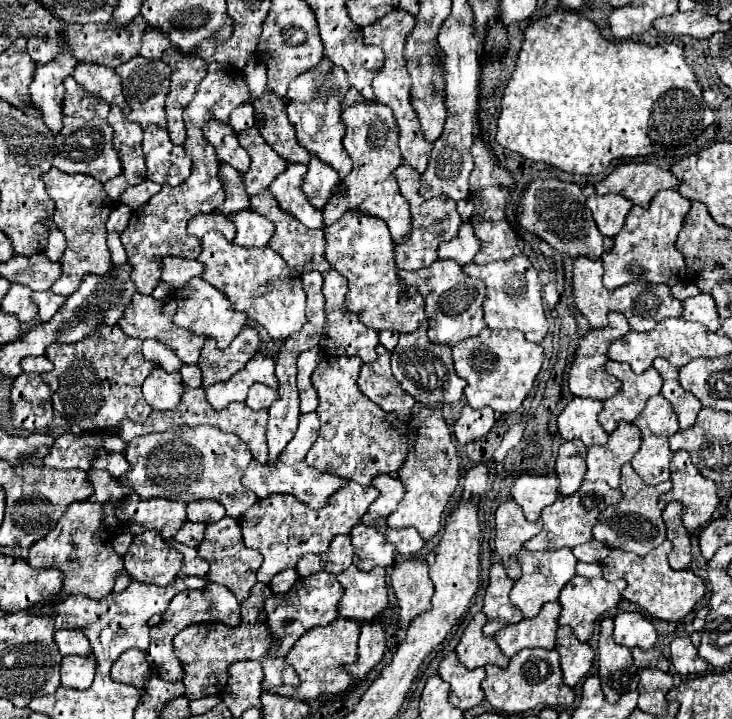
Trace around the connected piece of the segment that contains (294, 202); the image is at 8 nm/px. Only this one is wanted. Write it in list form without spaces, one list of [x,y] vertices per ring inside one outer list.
[[[289,164],[287,170],[273,180],[269,190],[279,202],[279,208],[283,212],[295,216],[309,228],[321,228],[323,214],[317,208],[313,208],[309,200],[305,200],[305,194],[301,192],[305,172],[307,172],[305,164]]]

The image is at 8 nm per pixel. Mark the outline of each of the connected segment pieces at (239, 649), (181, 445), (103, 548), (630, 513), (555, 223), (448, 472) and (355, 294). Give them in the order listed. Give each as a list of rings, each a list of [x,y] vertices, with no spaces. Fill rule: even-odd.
[[[255,584],[251,588],[249,598],[241,604],[241,622],[237,626],[225,626],[225,624],[193,624],[179,632],[173,638],[173,652],[181,660],[185,668],[185,696],[189,700],[193,698],[205,698],[221,694],[227,684],[227,666],[239,660],[259,660],[269,652],[271,640],[269,630],[265,626],[265,612],[261,606],[271,596],[271,588],[267,584]]]
[[[213,426],[169,428],[159,434],[147,434],[147,436],[135,438],[127,444],[123,456],[127,458],[131,470],[125,476],[121,476],[119,482],[123,486],[129,486],[141,498],[159,496],[159,498],[181,500],[181,502],[191,502],[191,500],[199,500],[199,498],[217,498],[223,504],[223,508],[227,510],[227,516],[239,520],[257,500],[257,496],[241,484],[241,476],[253,458],[249,454],[251,452],[249,452],[247,444],[243,444],[237,436],[225,434]]]
[[[73,502],[67,508],[65,516],[61,516],[57,526],[45,538],[37,540],[33,548],[29,548],[31,552],[27,556],[27,562],[33,568],[57,568],[59,572],[63,572],[69,594],[81,594],[93,600],[109,596],[115,574],[123,570],[123,560],[113,552],[111,536],[101,530],[101,520],[103,516],[97,502]]]
[[[625,464],[621,468],[621,500],[613,504],[611,508],[605,508],[601,516],[597,518],[597,524],[593,526],[593,540],[605,544],[607,548],[619,548],[625,552],[635,552],[639,556],[645,556],[649,550],[659,546],[665,540],[665,524],[661,518],[661,508],[657,504],[659,496],[671,488],[671,482],[663,482],[657,486],[647,486],[631,468],[631,464]]]
[[[531,178],[523,190],[523,196],[515,208],[517,222],[531,234],[545,240],[557,252],[565,252],[571,258],[587,256],[601,258],[613,246],[613,240],[601,236],[597,230],[589,208],[585,206],[583,190],[573,182],[563,182],[557,178]]]
[[[423,406],[423,416],[413,416],[413,420],[409,420],[409,454],[397,470],[397,478],[405,486],[405,496],[397,506],[397,512],[387,518],[387,524],[391,528],[411,526],[423,540],[433,538],[441,530],[443,510],[455,494],[459,482],[459,456],[441,408]]]
[[[347,212],[337,224],[325,230],[327,250],[325,258],[333,268],[349,280],[347,310],[359,316],[359,320],[377,332],[413,332],[426,320],[425,300],[420,293],[407,288],[397,280],[397,268],[393,258],[393,240],[389,236],[387,224],[377,216],[363,216],[363,212]],[[407,288],[413,296],[411,302],[401,300],[399,292]]]

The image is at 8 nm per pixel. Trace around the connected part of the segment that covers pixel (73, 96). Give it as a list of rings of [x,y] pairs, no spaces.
[[[73,76],[65,78],[65,96],[63,96],[63,114],[65,116],[75,116],[75,118],[103,118],[107,120],[109,114],[109,104],[89,92],[85,92]]]

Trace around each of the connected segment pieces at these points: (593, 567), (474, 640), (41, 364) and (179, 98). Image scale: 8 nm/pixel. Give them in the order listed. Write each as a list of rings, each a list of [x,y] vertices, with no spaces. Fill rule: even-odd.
[[[577,562],[577,574],[585,576],[585,578],[601,578],[601,566],[599,564],[585,564],[585,562]]]
[[[479,612],[477,616],[473,616],[473,620],[469,622],[469,626],[465,628],[455,652],[457,658],[461,660],[463,666],[467,668],[475,668],[475,666],[487,666],[487,664],[495,664],[505,668],[509,658],[505,658],[499,650],[499,646],[495,644],[493,638],[483,636],[481,628],[485,624],[485,614]]]
[[[27,356],[25,360],[21,360],[21,368],[23,368],[23,372],[43,374],[43,372],[49,372],[53,368],[53,364],[45,356]]]
[[[175,46],[167,48],[161,60],[165,60],[165,64],[169,64],[171,68],[171,94],[167,96],[165,104],[167,130],[171,134],[173,144],[183,144],[187,138],[183,110],[189,104],[189,100],[193,100],[197,84],[205,78],[207,62],[201,58],[183,56]]]

